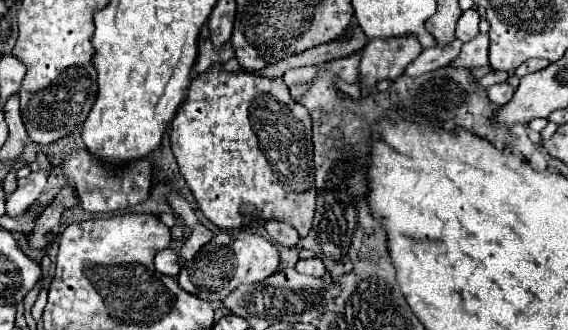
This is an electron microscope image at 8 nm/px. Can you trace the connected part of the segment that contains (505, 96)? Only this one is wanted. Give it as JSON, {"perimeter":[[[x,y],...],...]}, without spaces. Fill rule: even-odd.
{"perimeter":[[[507,82],[500,83],[500,85],[493,85],[488,87],[488,99],[490,99],[490,103],[494,103],[494,105],[506,105],[510,99],[512,99],[512,93],[514,93],[514,89],[508,85]]]}

